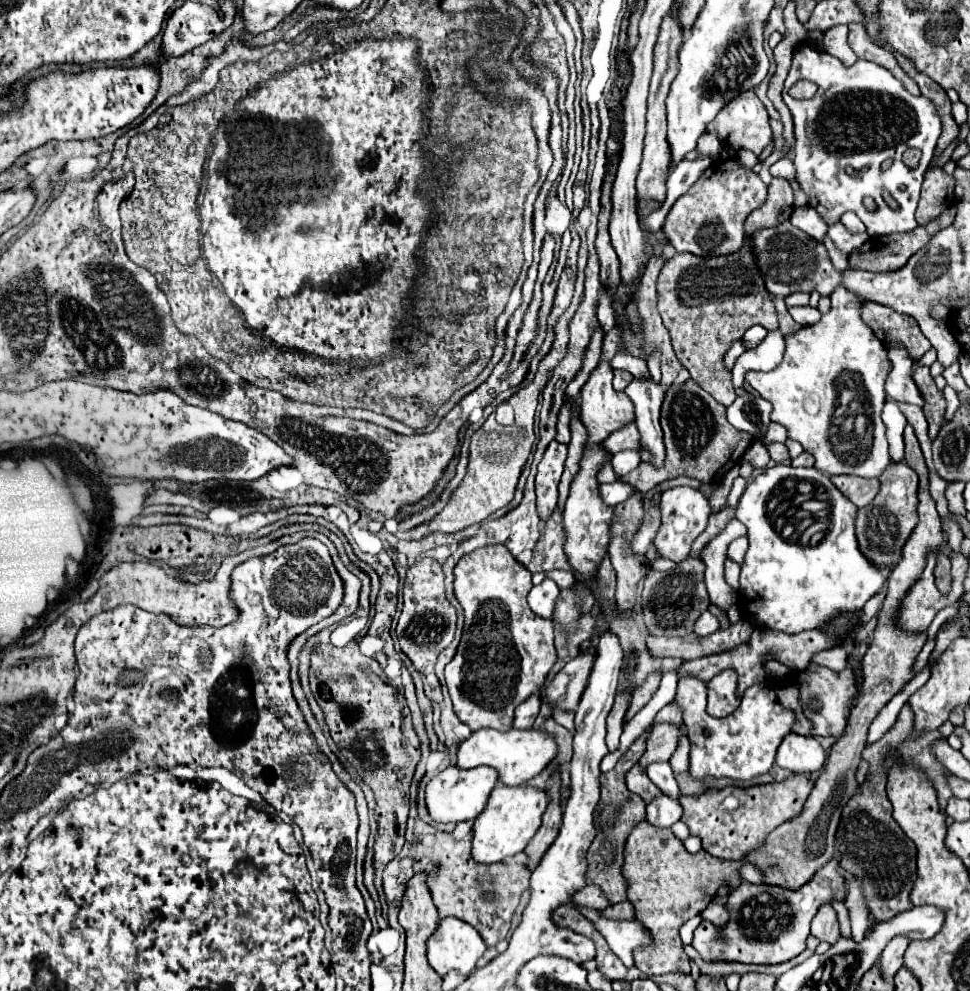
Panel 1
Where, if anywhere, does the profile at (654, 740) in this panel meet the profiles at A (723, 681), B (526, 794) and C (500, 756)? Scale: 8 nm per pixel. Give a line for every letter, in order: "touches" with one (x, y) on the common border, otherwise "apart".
A: apart
B: apart
C: apart

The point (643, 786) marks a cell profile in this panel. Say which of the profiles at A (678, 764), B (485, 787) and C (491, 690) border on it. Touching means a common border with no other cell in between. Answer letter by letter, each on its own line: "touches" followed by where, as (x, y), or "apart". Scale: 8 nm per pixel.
A: apart
B: apart
C: apart

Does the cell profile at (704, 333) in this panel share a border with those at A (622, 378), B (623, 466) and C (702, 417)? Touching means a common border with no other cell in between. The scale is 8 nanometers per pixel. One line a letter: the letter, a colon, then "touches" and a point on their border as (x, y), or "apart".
A: apart
B: apart
C: touches (708, 393)

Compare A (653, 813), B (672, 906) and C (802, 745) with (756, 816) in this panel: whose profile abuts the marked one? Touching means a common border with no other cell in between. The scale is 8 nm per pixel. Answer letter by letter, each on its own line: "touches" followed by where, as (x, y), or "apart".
A: touches (681, 809)
B: touches (721, 858)
C: touches (800, 774)

